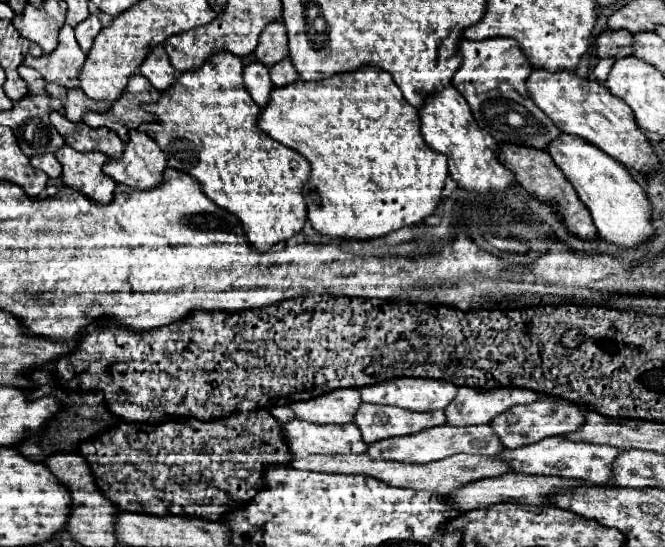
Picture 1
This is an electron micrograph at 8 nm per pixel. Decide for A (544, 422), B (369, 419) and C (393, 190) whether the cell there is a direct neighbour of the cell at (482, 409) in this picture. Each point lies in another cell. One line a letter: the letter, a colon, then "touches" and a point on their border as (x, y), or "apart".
A: touches (514, 406)
B: touches (446, 416)
C: apart

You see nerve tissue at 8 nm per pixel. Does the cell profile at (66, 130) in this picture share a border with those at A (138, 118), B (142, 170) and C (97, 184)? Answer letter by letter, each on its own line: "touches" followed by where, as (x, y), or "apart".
A: touches (107, 128)
B: touches (121, 155)
C: touches (88, 151)

